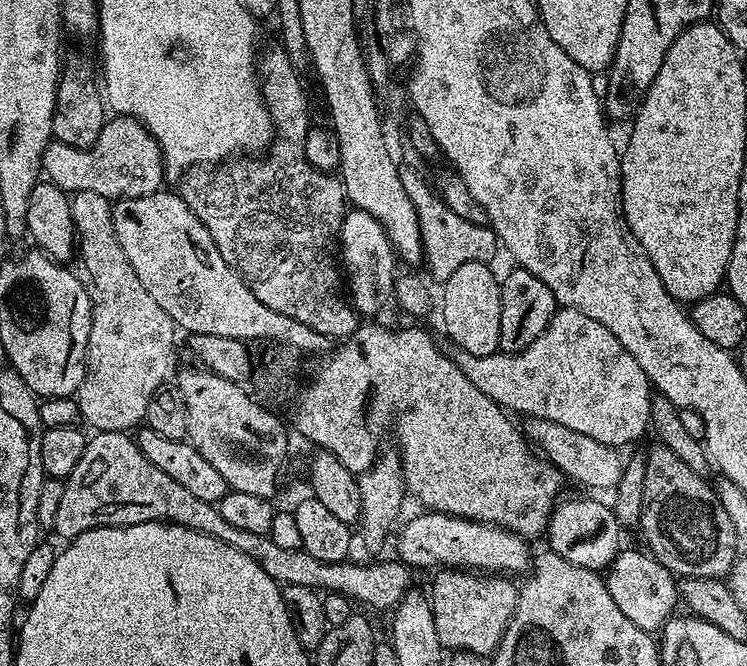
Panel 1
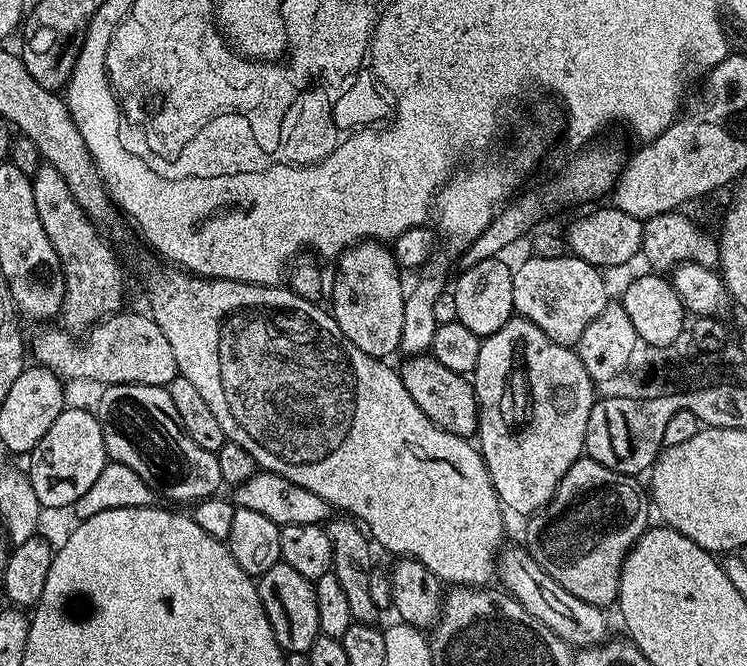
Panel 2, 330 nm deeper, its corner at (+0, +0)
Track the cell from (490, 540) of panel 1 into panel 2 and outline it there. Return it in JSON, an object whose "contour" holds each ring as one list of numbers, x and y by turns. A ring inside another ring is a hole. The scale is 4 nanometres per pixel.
{"contour":[[501,547,498,553,498,580,505,584,503,587,515,598,524,609,538,622,542,622,558,638,565,640,573,649,583,650,593,644,602,644,609,639,608,620,605,609,595,608,590,602,582,602,582,598,574,598,570,590,562,590,538,562,528,552,527,547]]}

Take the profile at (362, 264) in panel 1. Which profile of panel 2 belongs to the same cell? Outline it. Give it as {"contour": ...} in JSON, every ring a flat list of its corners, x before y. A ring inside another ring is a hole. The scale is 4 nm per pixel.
{"contour":[[362,240,340,253,338,263,340,280,330,284,330,311,338,322,338,330,342,330,342,334,362,350,362,354,388,358,400,346,406,295,406,284,400,281,402,269,396,262,395,251,379,240]]}

